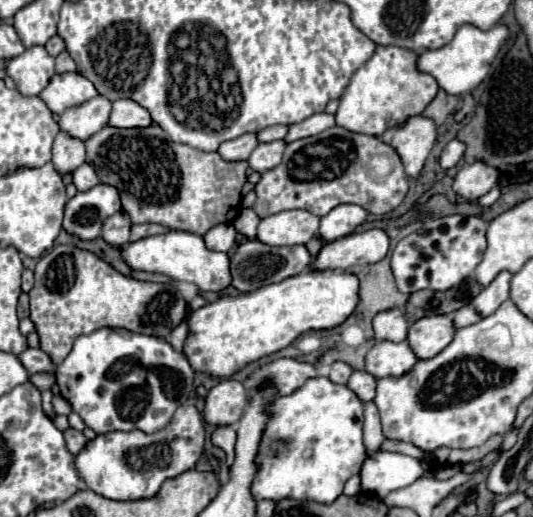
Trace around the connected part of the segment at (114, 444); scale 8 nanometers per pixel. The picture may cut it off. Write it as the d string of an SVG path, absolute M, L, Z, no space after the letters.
M182 404L174 412L172 420L154 434L130 430L130 432L108 432L96 436L94 440L88 440L86 446L76 454L74 466L92 492L110 500L140 500L152 498L160 490L164 480L176 478L178 474L194 468L202 452L204 452L202 414L194 408L194 404Z

